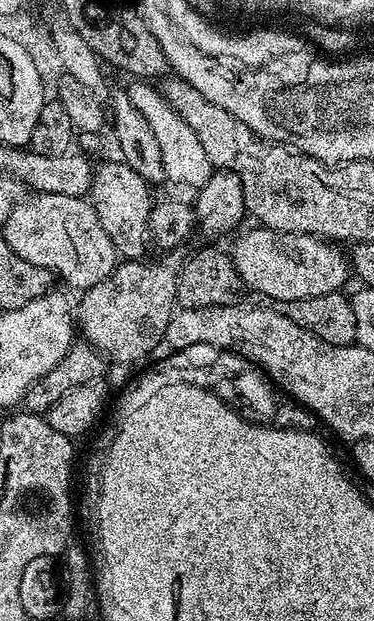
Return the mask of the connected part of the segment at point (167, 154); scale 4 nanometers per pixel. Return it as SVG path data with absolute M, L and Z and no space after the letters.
M134 79L129 82L128 92L133 107L144 115L148 126L152 129L157 143L160 145L160 158L164 167L165 180L174 185L187 185L190 191L196 191L214 174L214 164L204 155L204 147L200 147L200 139L196 139L196 131L176 115L176 111L162 98L161 92L154 89L149 80Z

